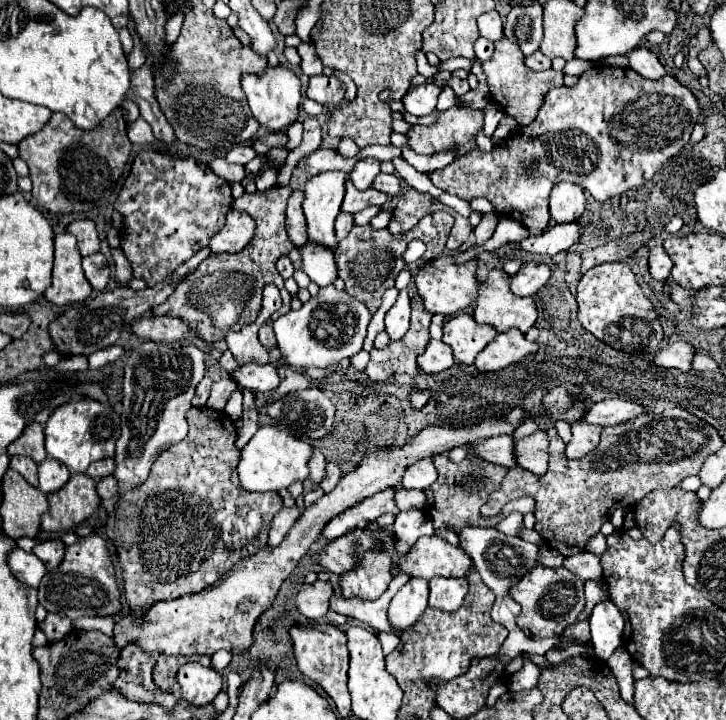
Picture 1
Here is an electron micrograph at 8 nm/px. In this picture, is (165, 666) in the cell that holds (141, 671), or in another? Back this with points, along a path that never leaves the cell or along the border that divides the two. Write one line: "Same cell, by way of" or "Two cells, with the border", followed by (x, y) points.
Two cells, with the border (156, 660), (152, 673), (153, 682), (155, 683), (155, 686), (157, 686), (157, 688), (159, 688), (159, 690), (162, 690), (163, 692), (179, 695)

